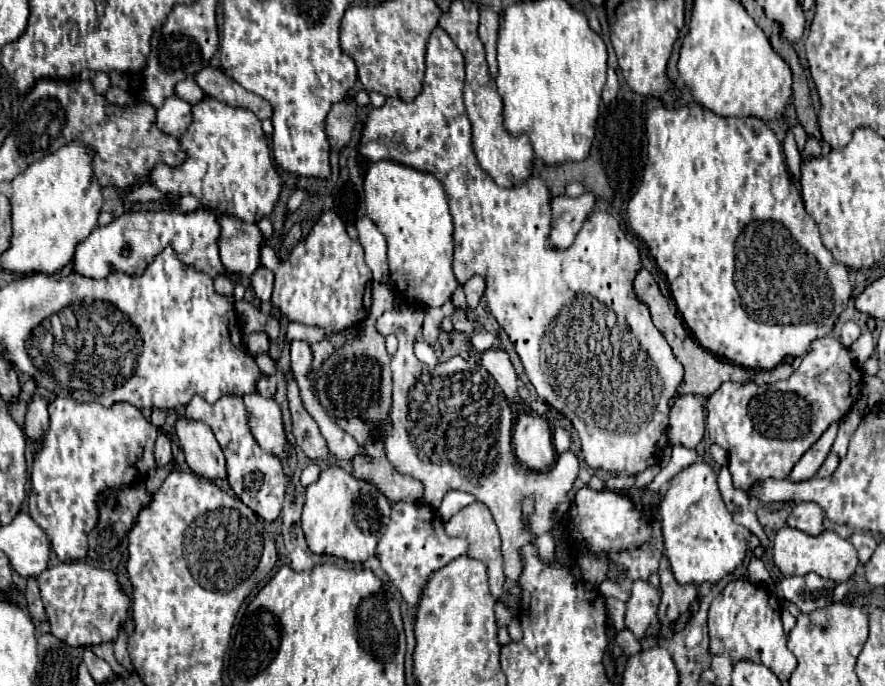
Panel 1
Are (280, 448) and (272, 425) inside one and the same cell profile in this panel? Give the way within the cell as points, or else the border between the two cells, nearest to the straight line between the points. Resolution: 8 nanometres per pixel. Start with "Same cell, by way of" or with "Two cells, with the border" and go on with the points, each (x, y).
Same cell, by way of (278, 436)

